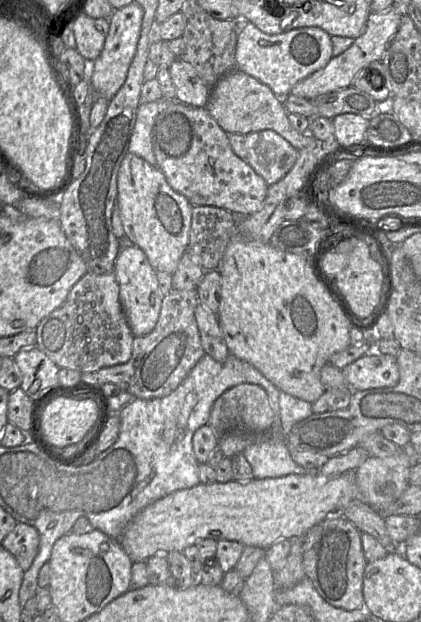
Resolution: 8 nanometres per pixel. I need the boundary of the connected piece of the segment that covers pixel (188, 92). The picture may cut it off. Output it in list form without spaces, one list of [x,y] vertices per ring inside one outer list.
[[[176,58],[170,65],[169,72],[178,101],[192,107],[206,108],[210,88],[190,63]]]

